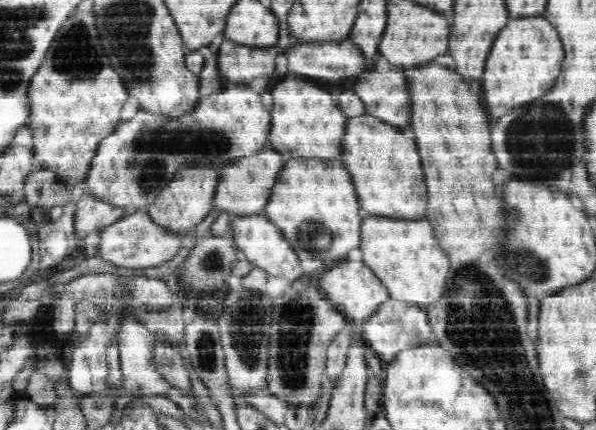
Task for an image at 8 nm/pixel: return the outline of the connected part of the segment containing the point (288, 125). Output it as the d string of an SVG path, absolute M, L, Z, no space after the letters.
M288 75L282 82L275 85L270 91L273 97L273 127L269 140L271 140L272 149L278 150L286 155L286 158L320 158L332 159L339 158L344 153L345 127L348 126L348 116L337 107L337 101L333 99L331 93L325 89L319 89L316 85L303 83L302 77L293 77Z

